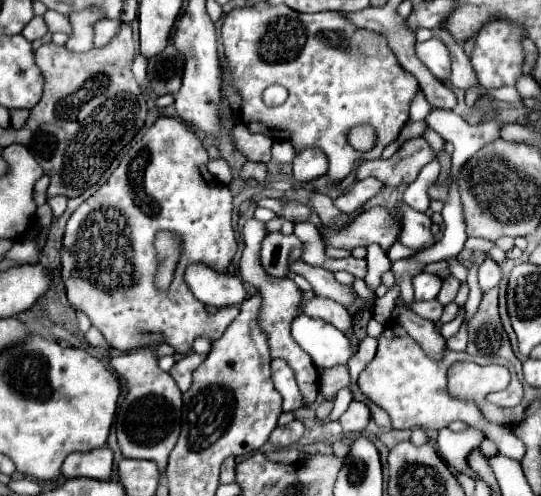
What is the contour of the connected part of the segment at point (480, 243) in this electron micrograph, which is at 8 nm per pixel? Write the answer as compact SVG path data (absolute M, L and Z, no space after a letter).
M468 238L465 243L465 248L468 251L484 251L484 253L488 253L490 247L492 247L492 243L483 238Z

